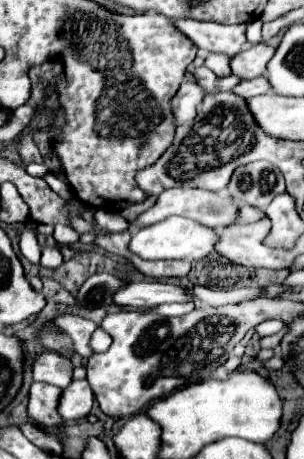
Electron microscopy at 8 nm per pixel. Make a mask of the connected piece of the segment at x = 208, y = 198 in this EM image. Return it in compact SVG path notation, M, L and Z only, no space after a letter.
M168 189L168 191L162 191L156 199L156 203L140 213L134 221L130 221L130 227L148 227L148 225L154 225L170 215L180 215L180 217L188 217L204 227L212 227L212 229L218 229L218 227L224 227L224 225L230 225L234 223L236 219L236 205L232 199L228 197L220 197L216 193L210 193L210 191L204 191L204 189Z

